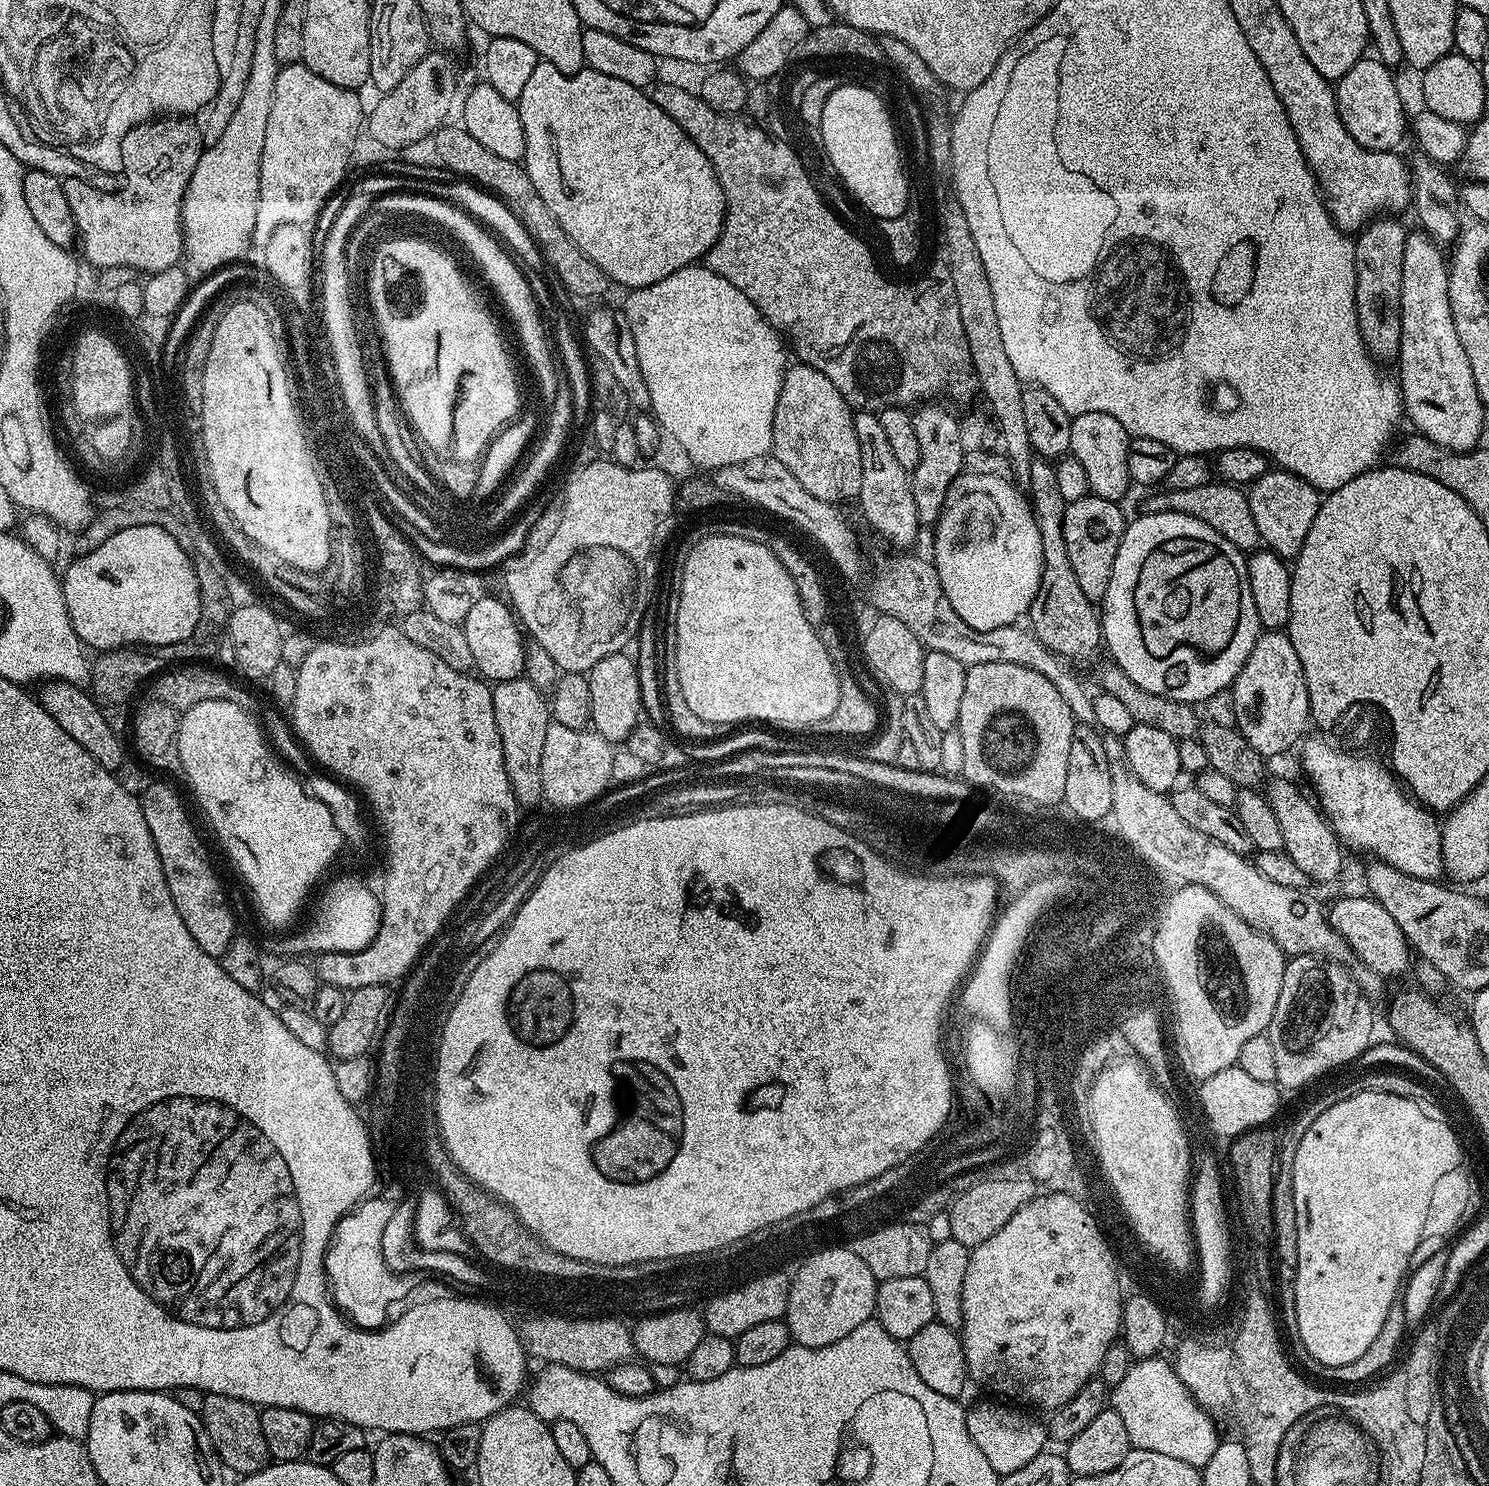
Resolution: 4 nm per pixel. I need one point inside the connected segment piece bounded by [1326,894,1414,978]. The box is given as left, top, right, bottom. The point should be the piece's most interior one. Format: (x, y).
(1374, 939)

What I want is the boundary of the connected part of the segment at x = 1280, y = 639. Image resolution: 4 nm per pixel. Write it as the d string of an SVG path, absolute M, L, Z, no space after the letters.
M1268 630L1256 639L1254 650L1250 650L1250 658L1246 658L1231 691L1236 711L1235 727L1260 756L1271 758L1296 743L1297 747L1305 735L1303 732L1310 728L1302 662L1298 662L1298 650L1294 650L1283 631Z

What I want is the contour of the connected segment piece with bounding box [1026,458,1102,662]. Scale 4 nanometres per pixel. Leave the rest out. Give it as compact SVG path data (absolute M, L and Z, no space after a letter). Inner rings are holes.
M1043 458L1033 459L1026 492L1042 538L1041 585L1028 608L1027 623L1042 642L1042 646L1046 646L1056 656L1068 662L1088 660L1096 651L1101 651L1102 620L1098 615L1097 605L1086 598L1086 594L1082 594L1082 589L1078 587L1078 578L1074 574L1074 566L1070 566L1066 538L1062 538L1065 502L1058 490L1058 474L1049 461Z

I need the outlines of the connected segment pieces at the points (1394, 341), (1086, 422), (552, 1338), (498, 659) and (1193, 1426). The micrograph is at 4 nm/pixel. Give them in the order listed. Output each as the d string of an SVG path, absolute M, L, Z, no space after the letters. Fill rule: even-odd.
M1377 218L1355 237L1356 317L1364 345L1377 361L1395 361L1400 354L1400 283L1408 232L1396 218Z
M1091 412L1072 417L1068 450L1074 458L1078 458L1078 462L1082 462L1083 468L1086 469L1091 495L1117 502L1123 501L1123 496L1127 494L1128 488L1130 489L1126 466L1129 439L1122 422L1118 422L1118 418L1110 418L1110 414L1105 412Z
M541 1320L525 1329L525 1340L533 1352L545 1356L544 1364L570 1366L579 1372L604 1374L633 1359L632 1345L624 1328L615 1323L572 1323L564 1320Z
M487 594L481 595L470 606L470 614L462 625L470 654L474 654L474 668L485 681L517 679L524 671L526 636L518 623L515 612L503 599L495 600Z
M1160 1359L1136 1360L1126 1378L1111 1389L1110 1406L1122 1414L1133 1448L1154 1450L1154 1454L1170 1454L1170 1458L1182 1458L1182 1462L1203 1469L1220 1445L1221 1433L1216 1433L1216 1424L1212 1421L1215 1419L1208 1409L1192 1397L1190 1390L1186 1390L1175 1367Z

